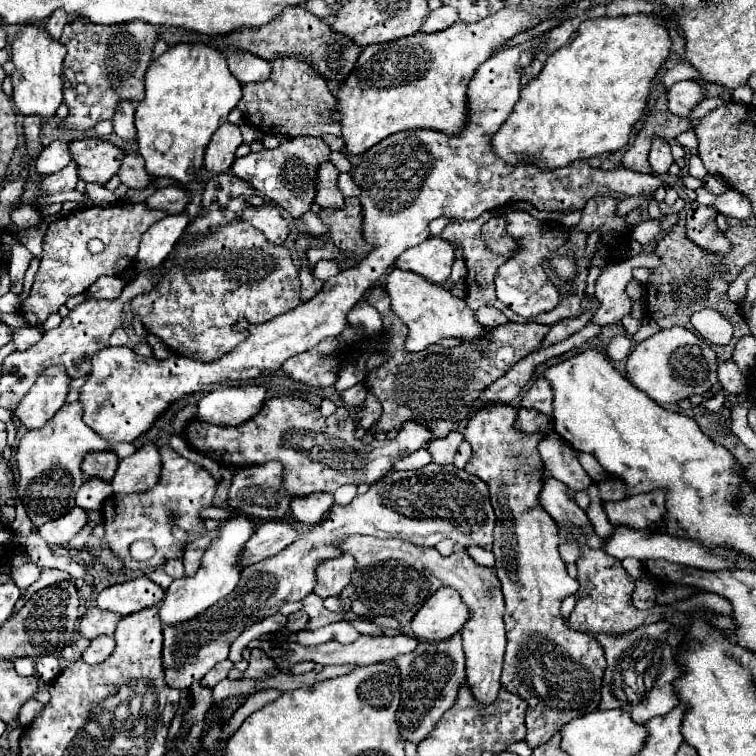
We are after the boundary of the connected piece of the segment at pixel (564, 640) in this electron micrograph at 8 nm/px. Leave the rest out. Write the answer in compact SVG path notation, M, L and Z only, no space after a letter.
M491 402L471 414L465 440L471 444L473 454L465 470L485 480L491 490L491 502L497 514L493 540L495 574L501 582L507 628L501 686L527 702L525 742L529 748L537 748L573 718L597 710L605 656L593 636L571 630L561 620L561 602L579 590L579 582L567 574L557 550L561 542L559 526L539 502L545 464L537 444L549 430L523 434L515 428L515 420L517 408L503 402Z

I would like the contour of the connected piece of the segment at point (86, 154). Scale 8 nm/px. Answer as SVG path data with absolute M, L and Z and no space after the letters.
M99 138L75 140L69 144L73 160L81 166L81 180L105 186L119 170L125 152Z

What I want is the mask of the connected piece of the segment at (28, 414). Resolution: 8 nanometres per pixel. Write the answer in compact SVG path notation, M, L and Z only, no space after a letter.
M49 366L33 384L31 392L21 400L15 414L27 428L41 428L65 404L71 378L65 366Z

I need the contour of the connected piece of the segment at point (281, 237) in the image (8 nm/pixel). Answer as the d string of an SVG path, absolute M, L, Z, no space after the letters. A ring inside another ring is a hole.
M261 204L261 206L249 206L241 214L243 220L249 220L257 230L261 230L269 242L283 244L291 234L291 224L285 218L285 214L273 206L273 204Z

